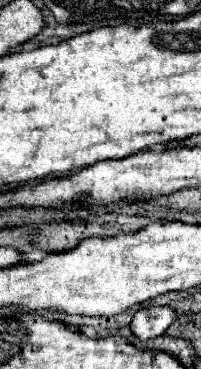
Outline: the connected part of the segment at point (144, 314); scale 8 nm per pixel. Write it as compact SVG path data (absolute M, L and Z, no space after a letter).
M149 306L135 312L131 320L131 330L137 338L149 340L165 334L165 330L175 322L175 310L169 306Z

